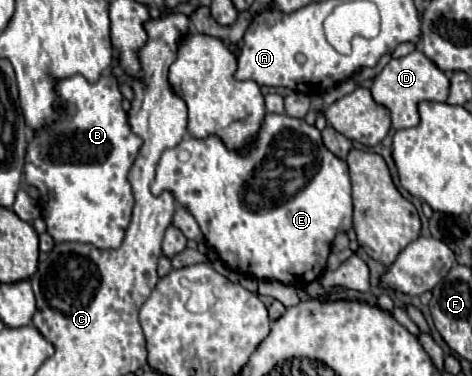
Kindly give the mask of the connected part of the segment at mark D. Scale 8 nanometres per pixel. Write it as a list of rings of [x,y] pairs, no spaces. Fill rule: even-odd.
[[[419,50],[403,56],[403,58],[393,58],[379,76],[375,76],[371,84],[371,94],[377,104],[389,110],[391,122],[395,130],[401,128],[411,128],[419,124],[419,114],[417,114],[417,104],[421,100],[433,100],[433,102],[445,102],[449,94],[449,78]]]

